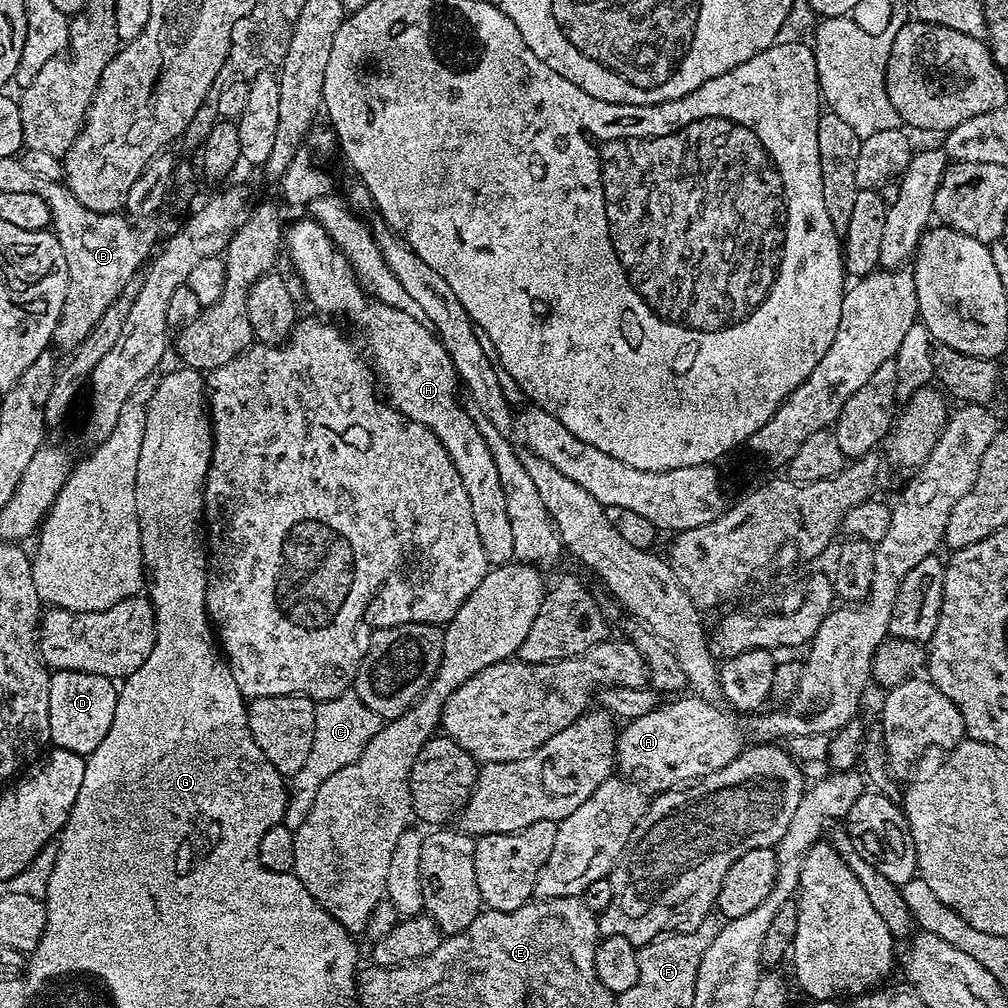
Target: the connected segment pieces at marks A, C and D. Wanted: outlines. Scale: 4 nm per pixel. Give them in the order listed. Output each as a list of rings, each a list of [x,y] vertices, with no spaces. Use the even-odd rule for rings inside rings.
[[[684,694],[679,698],[669,700],[672,700],[669,704],[661,703],[648,714],[629,719],[619,729],[616,740],[616,758],[619,771],[637,772],[638,775],[644,776],[645,782],[652,788],[676,790],[726,766],[741,752],[736,744],[744,748],[746,740],[740,733],[739,726],[732,721],[733,713],[731,711],[723,712],[719,708],[721,706],[719,703],[704,700],[695,694]]]
[[[345,694],[333,700],[322,700],[316,704],[316,721],[314,722],[314,746],[310,746],[310,755],[302,765],[302,770],[290,778],[288,789],[288,807],[284,809],[283,823],[295,830],[302,826],[306,814],[310,814],[310,806],[314,806],[314,798],[326,782],[326,778],[336,776],[342,766],[350,766],[366,750],[370,738],[378,734],[382,727],[381,717],[374,714],[354,694]]]
[[[53,671],[50,682],[50,734],[49,741],[62,750],[70,750],[85,758],[98,750],[98,742],[106,738],[114,722],[114,706],[118,688],[109,677],[89,672]]]

